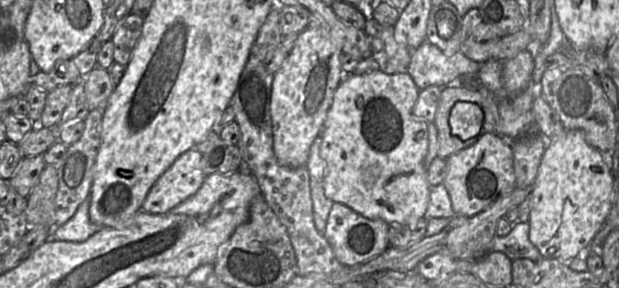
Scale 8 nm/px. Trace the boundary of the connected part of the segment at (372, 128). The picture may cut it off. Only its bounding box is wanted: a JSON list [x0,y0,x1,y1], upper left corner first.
[320,69,431,226]

